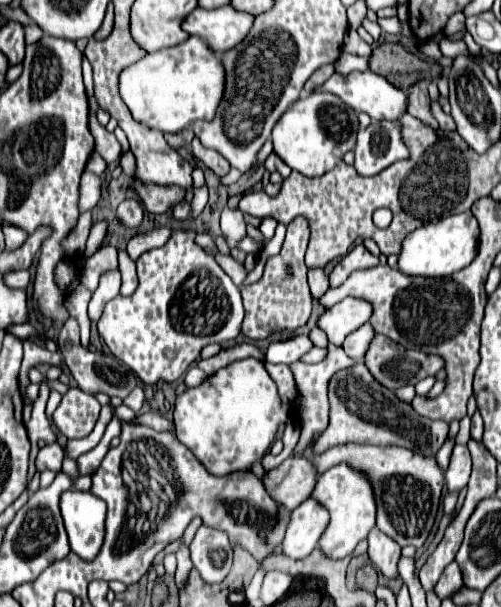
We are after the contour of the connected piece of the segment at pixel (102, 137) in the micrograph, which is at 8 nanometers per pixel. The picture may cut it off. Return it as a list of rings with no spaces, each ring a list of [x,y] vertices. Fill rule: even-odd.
[[[90,114],[90,132],[96,140],[96,152],[106,160],[106,162],[116,162],[122,154],[120,144],[114,134],[110,134],[106,128],[102,128],[96,120],[96,114]]]

